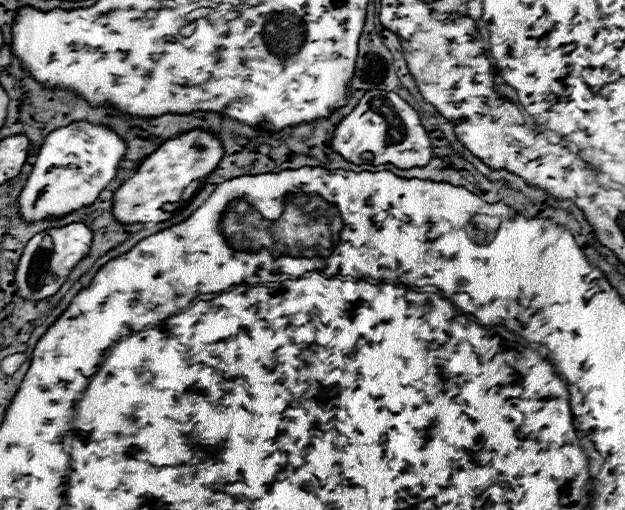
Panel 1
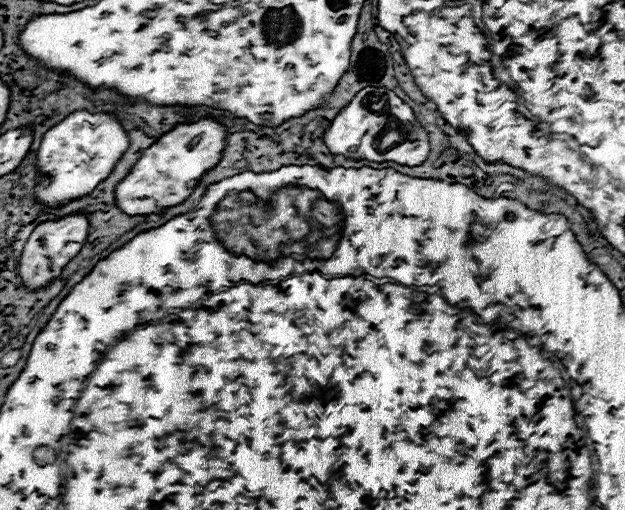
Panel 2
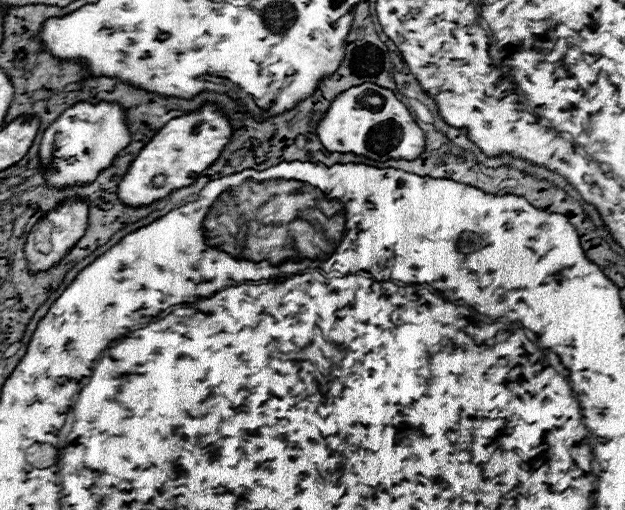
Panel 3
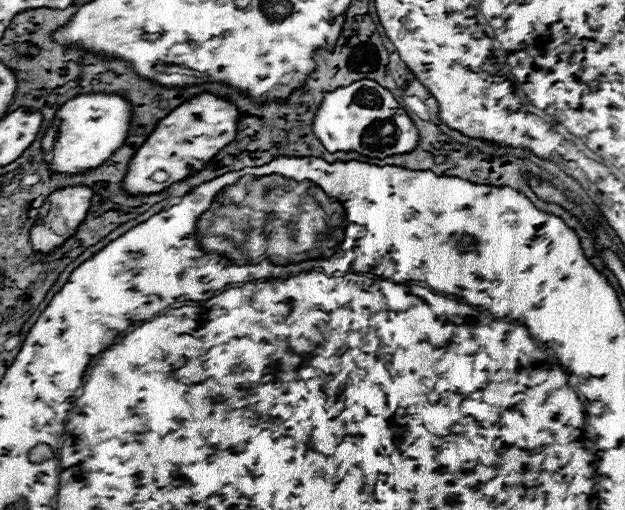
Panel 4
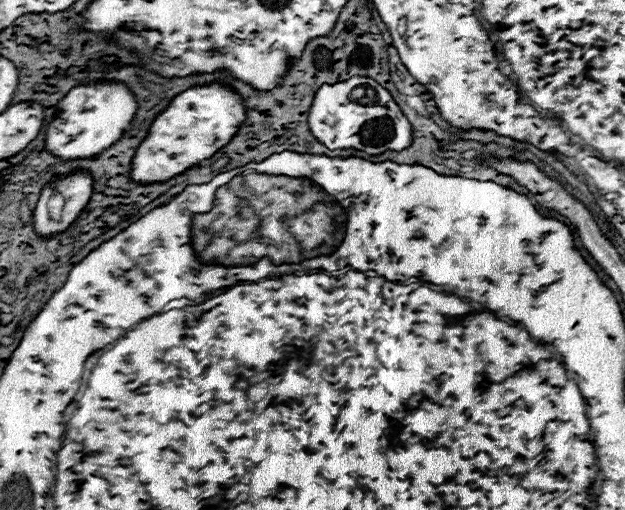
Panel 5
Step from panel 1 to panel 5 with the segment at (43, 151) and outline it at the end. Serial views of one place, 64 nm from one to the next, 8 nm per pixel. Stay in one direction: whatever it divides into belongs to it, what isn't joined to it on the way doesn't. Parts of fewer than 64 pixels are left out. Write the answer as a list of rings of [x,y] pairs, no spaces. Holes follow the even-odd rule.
[[[96,80],[74,86],[58,102],[58,114],[54,116],[46,132],[46,150],[64,160],[92,158],[112,146],[124,134],[136,110],[138,102],[130,88],[126,88],[126,84],[118,84],[114,80]]]

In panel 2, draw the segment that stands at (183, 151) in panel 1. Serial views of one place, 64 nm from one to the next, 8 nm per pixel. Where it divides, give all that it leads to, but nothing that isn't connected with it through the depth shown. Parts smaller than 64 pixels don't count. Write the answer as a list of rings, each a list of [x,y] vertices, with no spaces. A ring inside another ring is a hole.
[[[202,118],[190,124],[176,124],[170,132],[160,136],[146,152],[142,152],[140,160],[128,172],[128,176],[116,186],[116,206],[134,216],[134,214],[152,214],[158,206],[178,204],[190,192],[188,182],[198,180],[214,168],[222,152],[226,148],[226,126],[216,122],[214,118]]]

